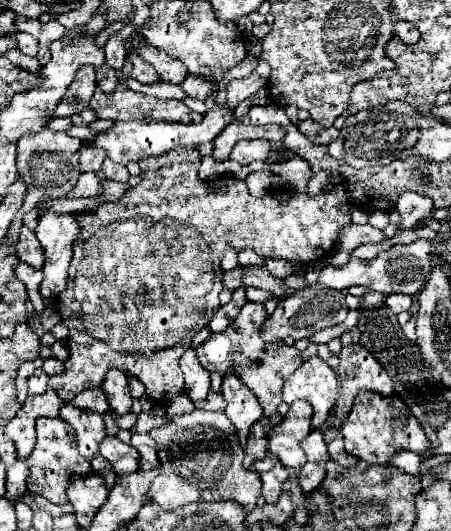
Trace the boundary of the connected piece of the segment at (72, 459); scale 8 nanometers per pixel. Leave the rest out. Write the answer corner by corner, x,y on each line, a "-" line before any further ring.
40,417
40,421
36,421
36,433
38,433
36,447
34,447
32,455
28,457
30,475
26,479
26,487
34,495
42,495
56,505
64,505
64,503
68,503
66,489
70,485
70,479
76,475
92,473
90,461
80,457
80,453
76,449
76,435
72,433
72,427
66,421
62,421
60,417
56,417
56,419

